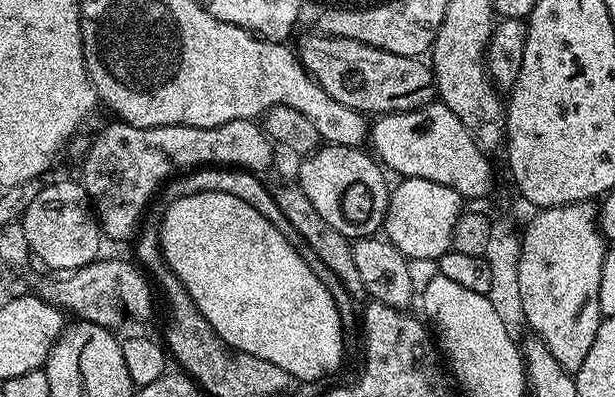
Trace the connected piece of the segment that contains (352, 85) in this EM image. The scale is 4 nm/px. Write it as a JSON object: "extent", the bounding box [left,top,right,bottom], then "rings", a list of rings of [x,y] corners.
{"extent":[296,36,435,115],"rings":[[[313,36],[296,45],[296,56],[311,79],[336,103],[344,103],[357,113],[385,115],[422,109],[435,100],[434,71],[422,57],[392,55],[347,37]]]}

